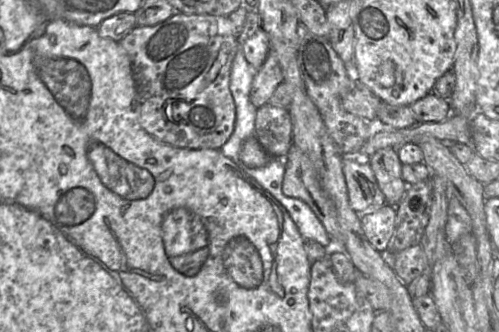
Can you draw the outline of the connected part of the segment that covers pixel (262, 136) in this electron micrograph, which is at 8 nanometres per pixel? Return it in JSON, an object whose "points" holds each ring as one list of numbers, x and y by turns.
{"points":[[269,103,258,108,254,136,271,157,284,159,293,145,288,108,275,107]]}

